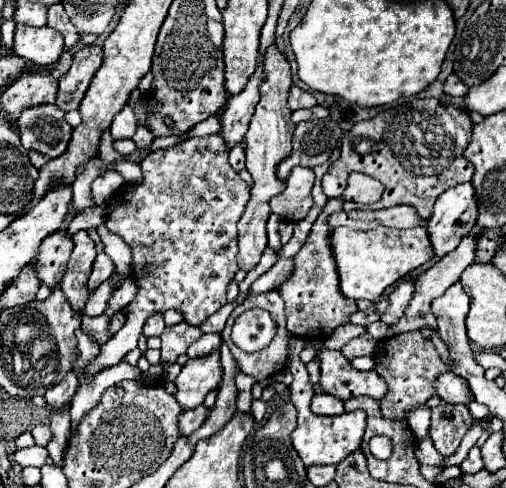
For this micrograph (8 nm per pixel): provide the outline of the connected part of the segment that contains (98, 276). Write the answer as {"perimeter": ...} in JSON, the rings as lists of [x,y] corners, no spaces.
{"perimeter":[[[99,253],[97,259],[95,259],[95,263],[93,263],[93,271],[91,271],[91,275],[89,275],[89,283],[87,283],[89,291],[93,293],[95,287],[99,287],[103,281],[107,281],[113,271],[115,271],[113,261],[111,261],[105,253]]]}

